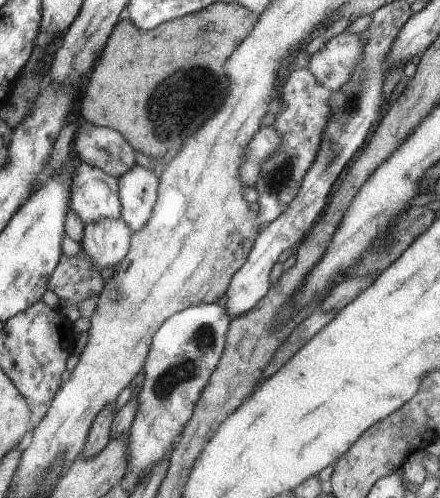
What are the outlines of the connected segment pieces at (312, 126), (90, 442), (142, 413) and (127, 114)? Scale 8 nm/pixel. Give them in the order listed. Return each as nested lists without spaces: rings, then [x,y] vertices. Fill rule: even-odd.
[[[308,67],[296,69],[284,84],[281,97],[284,109],[275,114],[276,120],[271,126],[281,134],[281,143],[276,152],[264,161],[260,169],[260,178],[254,186],[260,194],[257,201],[258,218],[255,223],[258,230],[264,222],[271,223],[277,219],[298,194],[306,171],[318,154],[322,135],[331,115],[329,100],[333,92],[320,84]]]
[[[115,402],[107,404],[102,410],[99,410],[86,437],[81,453],[82,458],[91,459],[96,456],[111,440],[110,426],[112,426],[116,414],[114,408]]]
[[[200,303],[173,314],[154,333],[144,365],[144,382],[142,382],[142,389],[137,396],[139,405],[127,436],[126,474],[134,476],[137,482],[142,481],[145,477],[148,478],[154,467],[174,448],[173,440],[179,438],[184,430],[211,374],[218,366],[225,349],[231,319],[227,310],[218,303]]]
[[[237,2],[212,3],[202,10],[156,24],[150,30],[142,30],[122,17],[87,77],[77,113],[92,125],[116,129],[136,152],[146,155],[151,162],[166,152],[178,152],[186,136],[196,132],[222,106],[229,91],[225,62],[257,20],[258,15]]]

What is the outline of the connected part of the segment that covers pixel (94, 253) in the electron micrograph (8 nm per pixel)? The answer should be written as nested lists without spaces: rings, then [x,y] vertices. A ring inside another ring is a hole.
[[[122,217],[89,222],[81,240],[87,257],[101,272],[107,266],[117,265],[128,252],[133,232]]]

